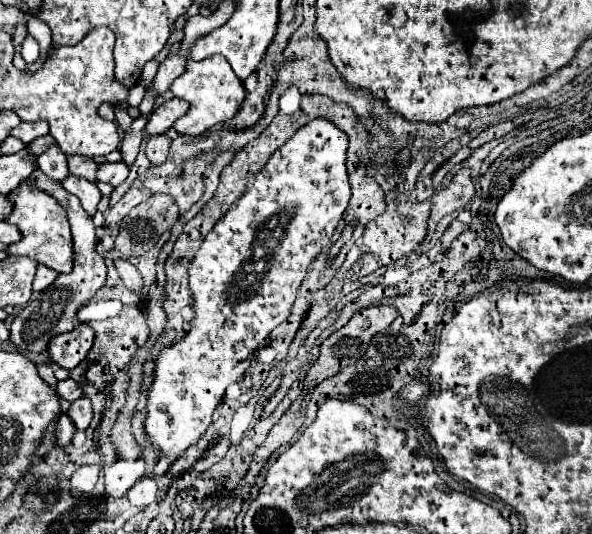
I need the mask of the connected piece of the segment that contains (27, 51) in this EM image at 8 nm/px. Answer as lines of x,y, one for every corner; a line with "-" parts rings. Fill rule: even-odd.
26,35
26,39
22,41
22,51
20,51
22,59
30,65
34,61
38,61
40,57
40,47
38,47
38,41
32,37
32,35

